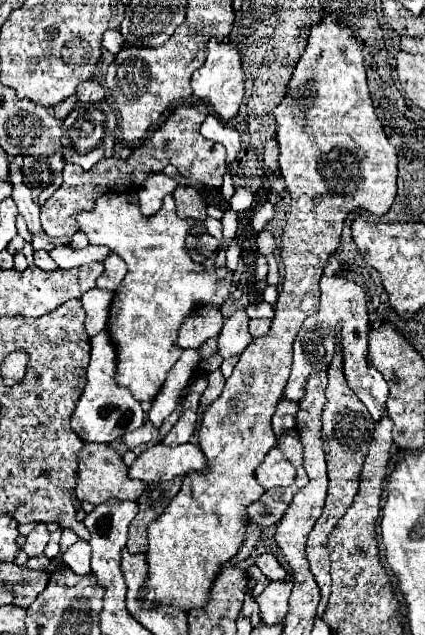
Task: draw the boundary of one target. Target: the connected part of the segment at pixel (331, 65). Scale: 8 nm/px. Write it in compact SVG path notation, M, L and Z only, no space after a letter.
M325 17L321 23L311 27L307 49L299 57L293 77L287 83L285 97L273 109L273 115L277 119L277 141L281 149L279 165L285 185L291 193L291 211L285 223L285 233L281 235L281 261L285 267L283 287L275 303L275 317L271 321L269 333L261 339L255 339L241 353L239 363L235 365L233 375L227 379L223 393L207 407L203 415L199 429L199 447L203 449L207 459L205 467L201 471L189 471L183 477L181 491L165 507L163 515L159 515L159 519L155 519L147 527L149 575L139 597L149 603L149 607L171 605L187 613L209 603L209 593L219 575L219 569L239 551L245 539L247 507L259 501L265 493L265 489L255 479L255 469L263 463L265 455L277 443L277 437L271 431L271 417L289 377L293 341L301 323L317 311L319 279L329 255L339 247L343 221L350 212L357 209L367 209L379 217L385 215L397 193L397 153L387 139L369 97L363 47L353 31L337 19Z

